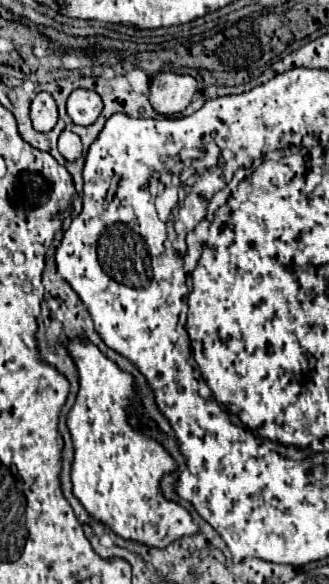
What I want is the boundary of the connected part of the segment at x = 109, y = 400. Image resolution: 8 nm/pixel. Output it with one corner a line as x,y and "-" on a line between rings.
76,338
76,340
70,340
66,346
68,346
72,358
76,360
76,368
78,368
78,376
80,376
80,392
78,392
76,402
66,420
72,440
74,440
74,464
72,464
74,496
82,502
82,506
90,512
90,516
94,520
104,522
108,528
112,528
124,540
136,540
136,542
142,542
148,546
166,548
176,538
196,534
198,526
192,522
190,514
176,502
166,502
166,498
162,496
162,492
158,488
162,474
176,470
172,456
154,438
150,438
148,434
136,432
126,420
126,408
134,396
132,376
128,372
120,370
112,360
108,360
90,342

